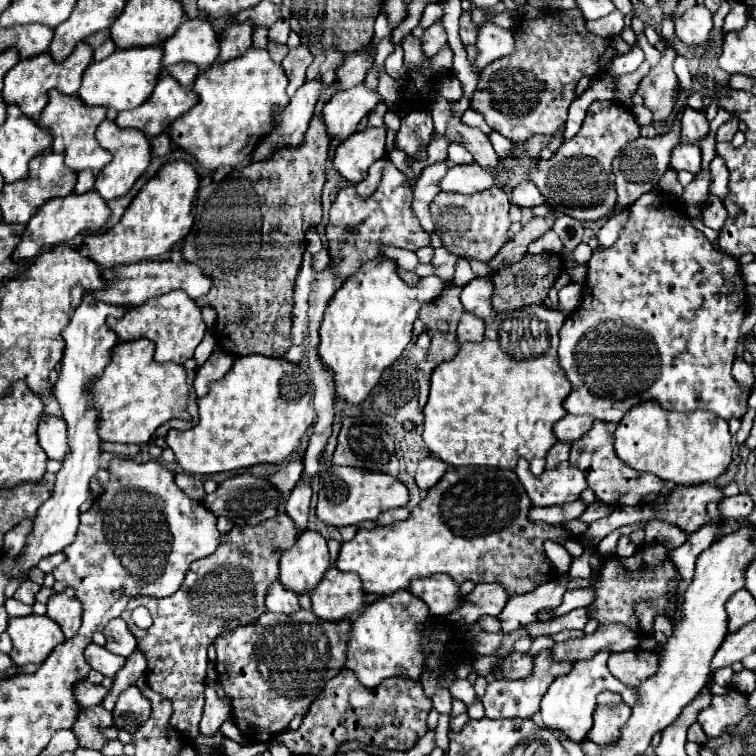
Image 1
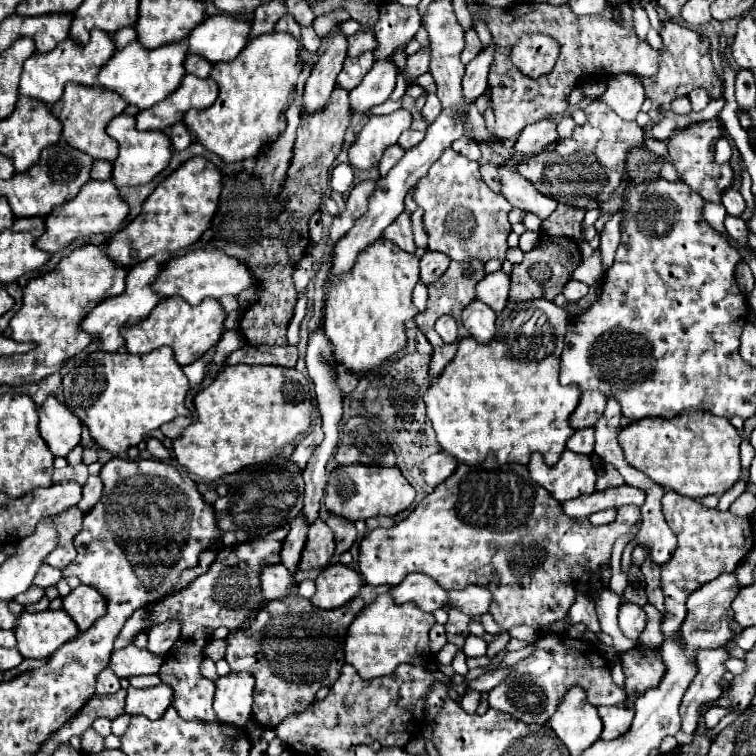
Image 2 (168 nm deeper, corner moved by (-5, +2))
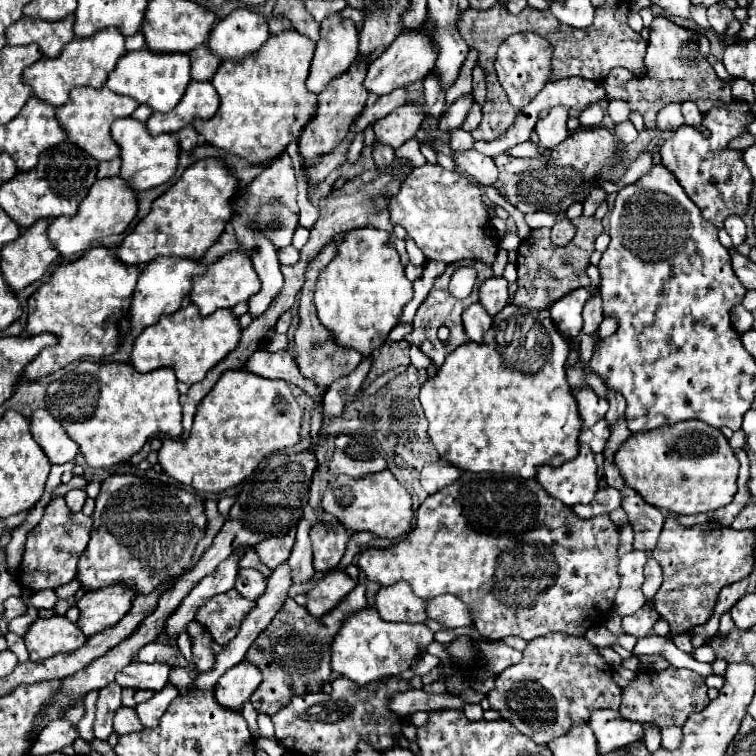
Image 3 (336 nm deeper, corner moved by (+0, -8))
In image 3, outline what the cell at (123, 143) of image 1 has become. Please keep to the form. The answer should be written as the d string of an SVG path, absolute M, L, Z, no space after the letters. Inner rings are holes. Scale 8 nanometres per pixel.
M123 118L113 122L111 136L121 150L121 170L119 176L133 188L133 190L147 190L167 182L177 170L177 156L179 156L179 142L175 136L159 134L149 136L145 124L137 122L135 118Z

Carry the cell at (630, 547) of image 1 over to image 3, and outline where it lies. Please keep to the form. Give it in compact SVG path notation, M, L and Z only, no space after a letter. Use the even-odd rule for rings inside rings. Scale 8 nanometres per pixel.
M637 550L621 558L617 566L617 572L621 576L621 586L615 596L615 608L613 608L615 614L619 616L635 614L645 604L645 596L641 594L645 562L647 562L645 552L637 552Z

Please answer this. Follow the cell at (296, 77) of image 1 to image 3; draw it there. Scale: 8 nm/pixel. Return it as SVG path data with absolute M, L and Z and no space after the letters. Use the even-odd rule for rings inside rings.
M287 152L279 154L271 164L267 164L267 168L249 184L245 186L235 202L233 202L233 218L231 218L231 226L235 230L235 236L237 236L237 242L243 246L243 250L249 254L251 262L253 262L253 268L261 280L261 290L249 298L249 314L253 318L261 316L269 304L275 300L275 296L281 292L283 288L283 274L281 274L281 264L279 264L279 258L277 258L277 248L273 246L273 242L261 234L261 230L253 224L257 212L261 206L265 204L273 204L273 202L279 202L283 206L287 206L291 212L299 212L299 206L297 206L297 178L295 178L295 170L293 170L293 164L291 164L291 158L287 156Z

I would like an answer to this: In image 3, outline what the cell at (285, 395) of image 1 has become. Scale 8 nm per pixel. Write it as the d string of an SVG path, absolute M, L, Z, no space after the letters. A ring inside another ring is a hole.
M227 370L217 380L217 386L213 386L213 390L201 400L201 406L197 406L189 438L183 442L163 440L163 446L159 450L159 464L171 478L181 484L187 484L201 492L219 494L243 482L267 454L295 446L301 440L301 420L303 412L287 382L261 378L257 374L249 374L247 370Z

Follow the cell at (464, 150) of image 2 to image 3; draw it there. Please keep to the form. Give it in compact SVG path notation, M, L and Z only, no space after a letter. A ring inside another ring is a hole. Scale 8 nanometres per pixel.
M457 130L457 134L451 134L451 138L449 138L451 152L467 152L467 150L473 150L473 144L475 144L475 140L465 130Z

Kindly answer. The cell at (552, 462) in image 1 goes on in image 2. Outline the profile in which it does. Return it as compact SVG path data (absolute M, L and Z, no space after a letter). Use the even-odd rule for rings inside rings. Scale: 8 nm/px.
M594 428L576 430L576 434L568 440L568 450L578 454L592 454L594 452Z

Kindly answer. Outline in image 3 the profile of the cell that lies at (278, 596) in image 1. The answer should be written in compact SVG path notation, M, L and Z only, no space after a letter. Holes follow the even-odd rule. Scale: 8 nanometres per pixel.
M239 570L235 590L249 600L259 600L267 588L267 580L259 570Z

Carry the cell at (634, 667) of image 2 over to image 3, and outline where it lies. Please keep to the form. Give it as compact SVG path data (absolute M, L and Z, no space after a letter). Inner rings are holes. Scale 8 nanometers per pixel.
M669 666L661 672L637 672L637 676L621 690L623 702L619 712L635 722L651 722L659 728L667 726L683 726L683 722L689 718L691 712L699 712L709 704L707 696L707 684L705 678L697 672L691 672L687 668L675 668Z

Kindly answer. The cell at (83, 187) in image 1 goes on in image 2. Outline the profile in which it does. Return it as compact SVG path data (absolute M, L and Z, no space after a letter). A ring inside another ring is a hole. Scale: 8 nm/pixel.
M96 160L90 176L92 176L94 180L110 180L110 172L112 172L112 162L106 162L106 160Z

